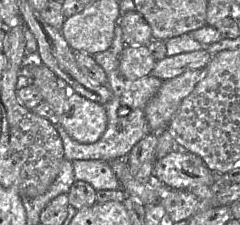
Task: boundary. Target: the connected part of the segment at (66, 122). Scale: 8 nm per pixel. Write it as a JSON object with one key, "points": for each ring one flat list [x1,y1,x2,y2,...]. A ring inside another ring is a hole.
{"points":[[70,92,66,111,61,116,55,115,55,120,74,140,84,144,98,141,108,122,104,105,75,92]]}

